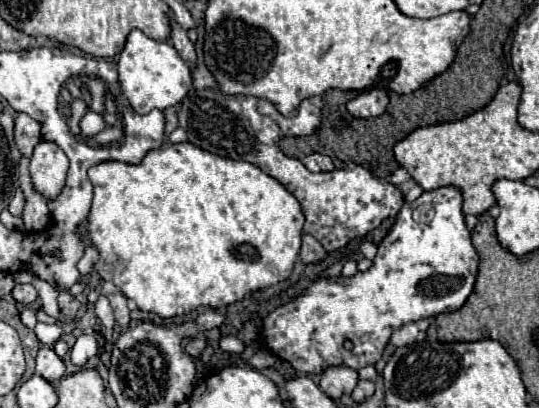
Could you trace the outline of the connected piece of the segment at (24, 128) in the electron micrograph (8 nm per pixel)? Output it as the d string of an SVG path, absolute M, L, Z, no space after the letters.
M20 113L16 119L16 147L18 147L18 151L26 159L30 159L32 151L40 143L40 139L42 139L40 125L26 113Z

